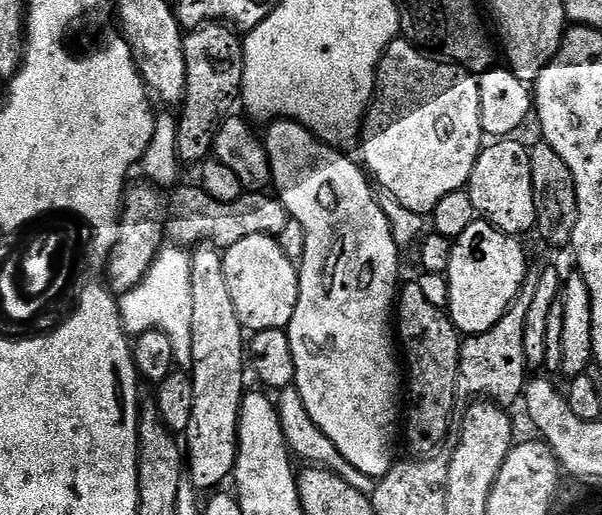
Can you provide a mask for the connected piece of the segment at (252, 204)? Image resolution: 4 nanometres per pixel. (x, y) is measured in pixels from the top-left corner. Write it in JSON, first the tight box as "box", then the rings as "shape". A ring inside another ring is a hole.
{"box":[172,185,289,248],"shape":[[[199,185],[175,187],[176,195],[172,198],[172,226],[176,229],[175,241],[180,244],[211,244],[217,248],[227,248],[238,244],[238,240],[246,240],[246,236],[270,236],[279,238],[289,222],[288,209],[280,203],[279,197],[268,194],[250,194],[244,192],[240,198],[229,203],[220,203],[212,199]]]}

